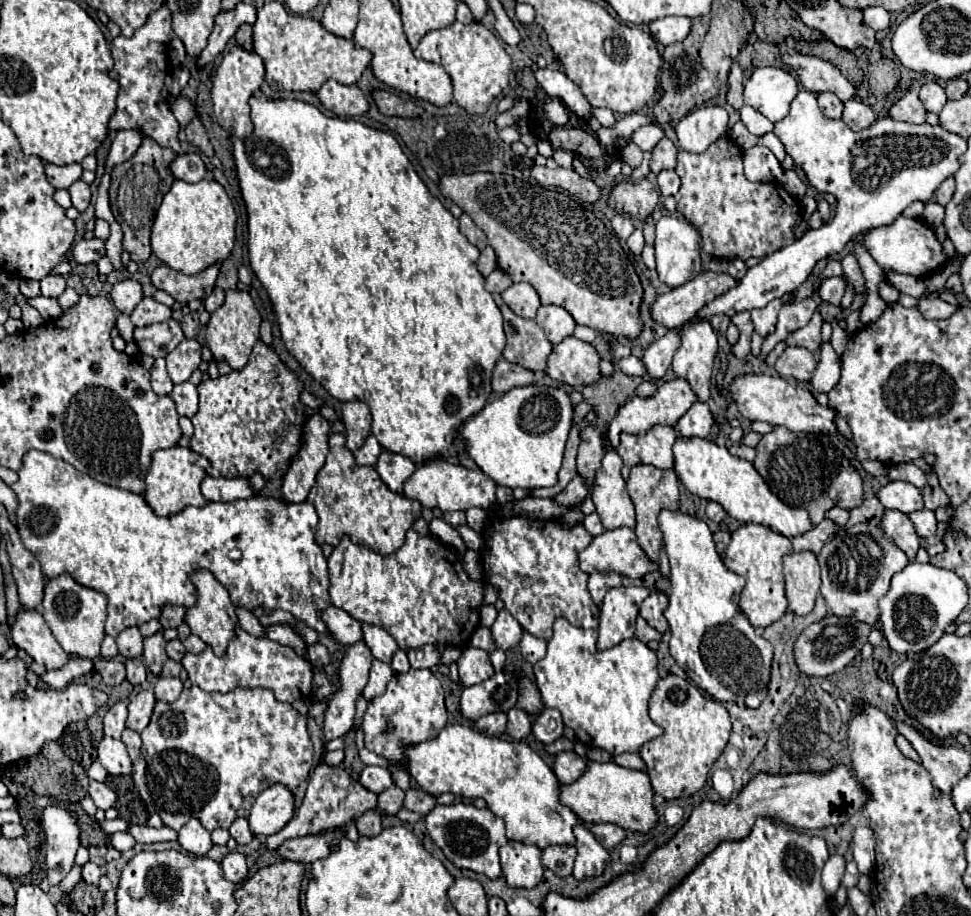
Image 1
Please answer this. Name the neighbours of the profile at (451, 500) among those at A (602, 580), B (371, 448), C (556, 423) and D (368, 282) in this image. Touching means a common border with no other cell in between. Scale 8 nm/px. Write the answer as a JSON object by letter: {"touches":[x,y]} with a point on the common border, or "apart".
{"A":"apart","B":"apart","C":{"touches":[488,476]},"D":{"touches":[431,459]}}

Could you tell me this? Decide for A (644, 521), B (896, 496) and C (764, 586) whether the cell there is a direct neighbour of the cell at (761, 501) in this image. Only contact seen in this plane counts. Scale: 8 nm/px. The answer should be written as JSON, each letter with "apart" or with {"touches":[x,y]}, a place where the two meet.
{"A":{"touches":[676,475]},"B":"apart","C":{"touches":[768,528]}}

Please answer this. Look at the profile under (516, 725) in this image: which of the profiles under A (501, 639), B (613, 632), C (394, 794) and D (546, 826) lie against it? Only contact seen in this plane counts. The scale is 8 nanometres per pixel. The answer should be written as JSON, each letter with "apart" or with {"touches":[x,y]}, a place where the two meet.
{"A":"apart","B":"apart","C":"apart","D":{"touches":[513,739]}}

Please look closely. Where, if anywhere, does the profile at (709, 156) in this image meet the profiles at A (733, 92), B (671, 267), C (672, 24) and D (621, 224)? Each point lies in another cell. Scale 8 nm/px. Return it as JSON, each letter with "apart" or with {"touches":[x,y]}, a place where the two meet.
{"A":"apart","B":{"touches":[694,228]},"C":"apart","D":"apart"}

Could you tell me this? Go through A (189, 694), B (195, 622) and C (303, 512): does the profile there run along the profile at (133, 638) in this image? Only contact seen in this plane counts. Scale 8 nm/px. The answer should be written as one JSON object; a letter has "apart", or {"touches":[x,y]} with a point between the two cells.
{"A":"apart","B":"apart","C":{"touches":[127,628]}}

